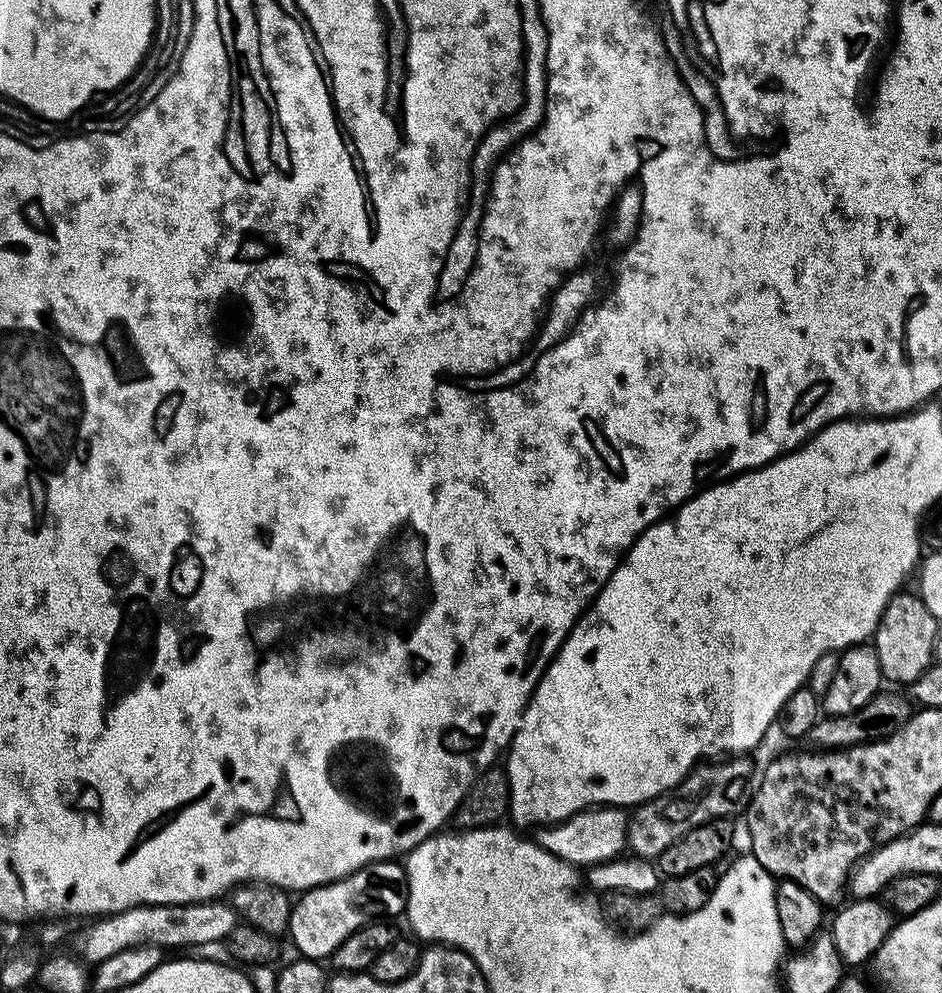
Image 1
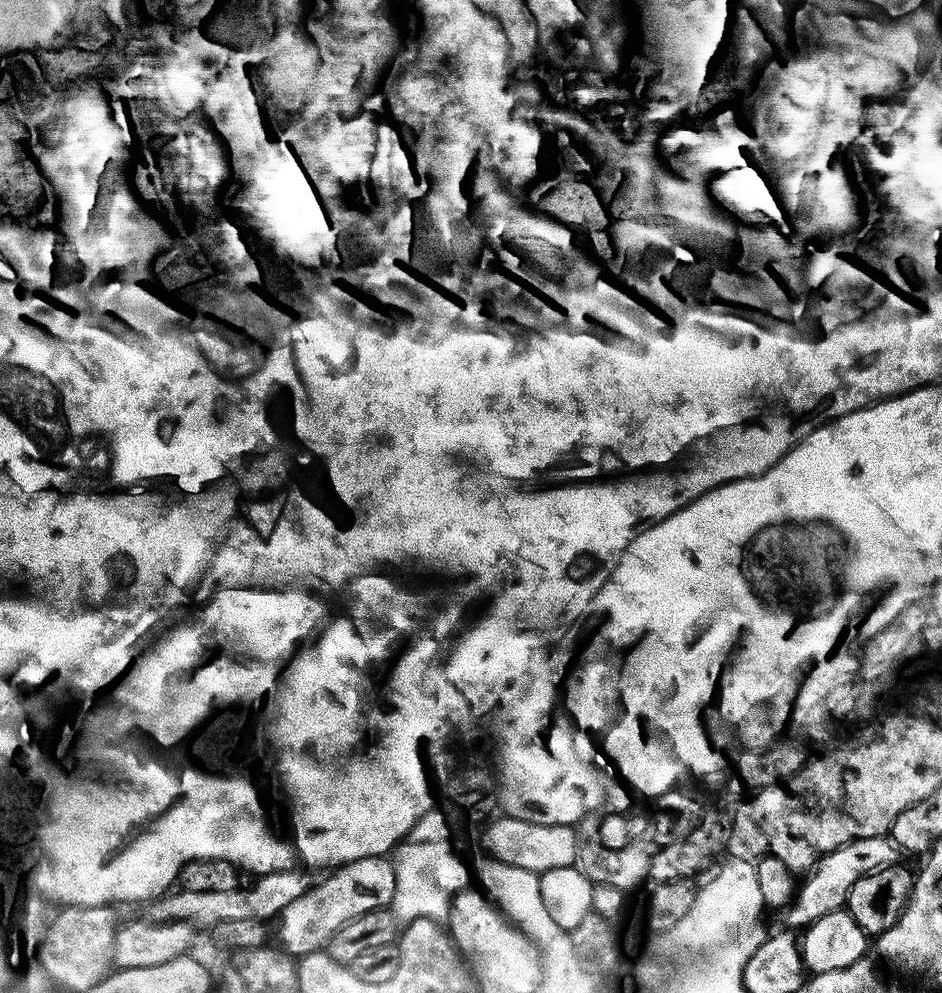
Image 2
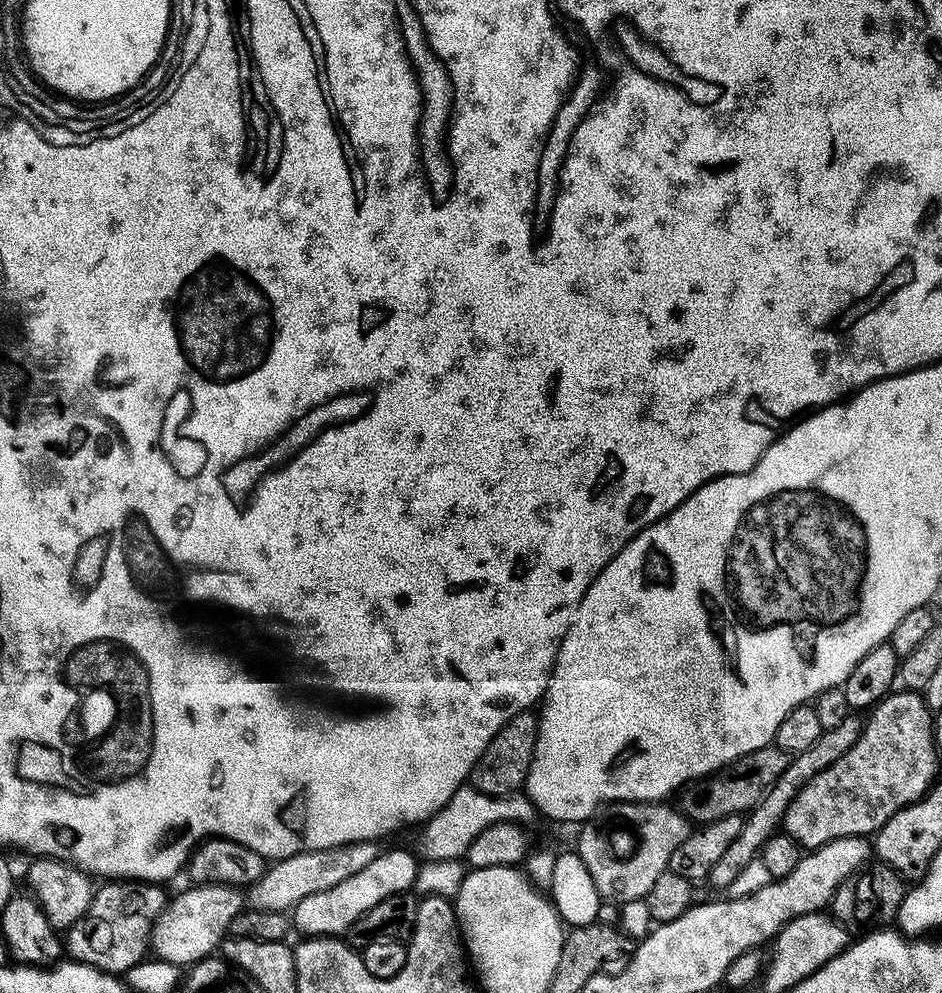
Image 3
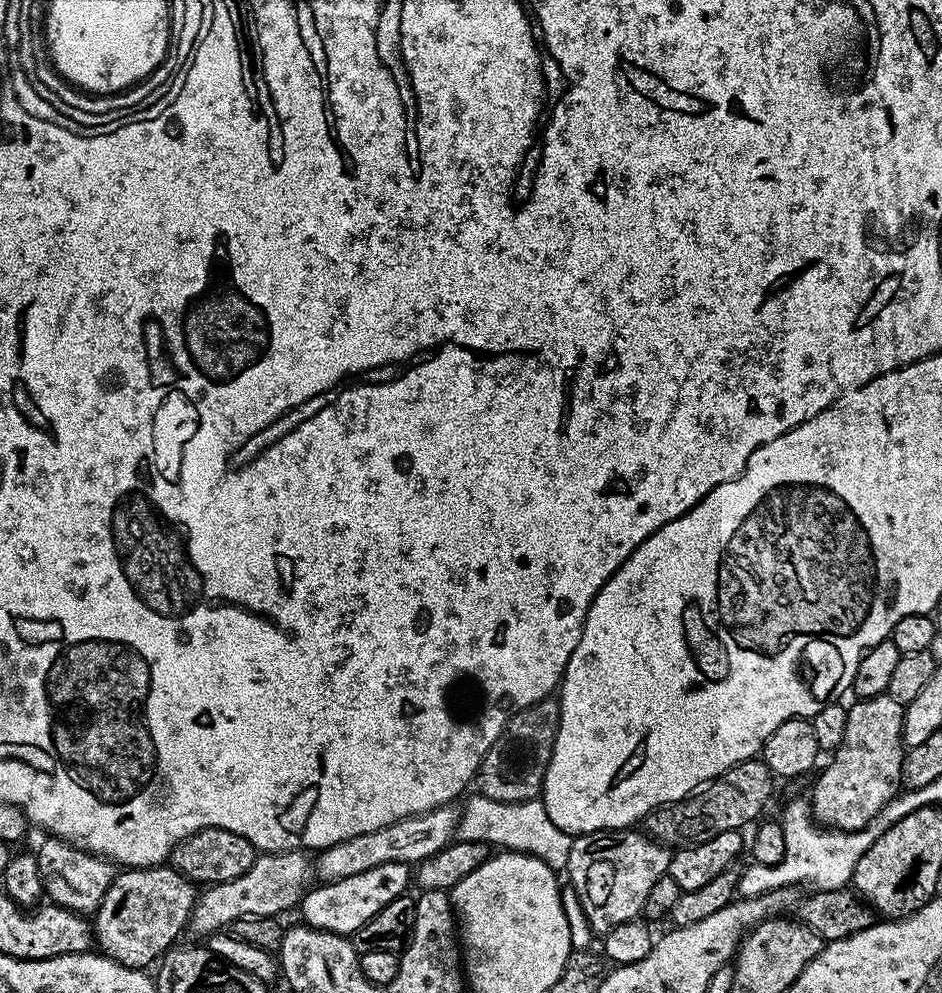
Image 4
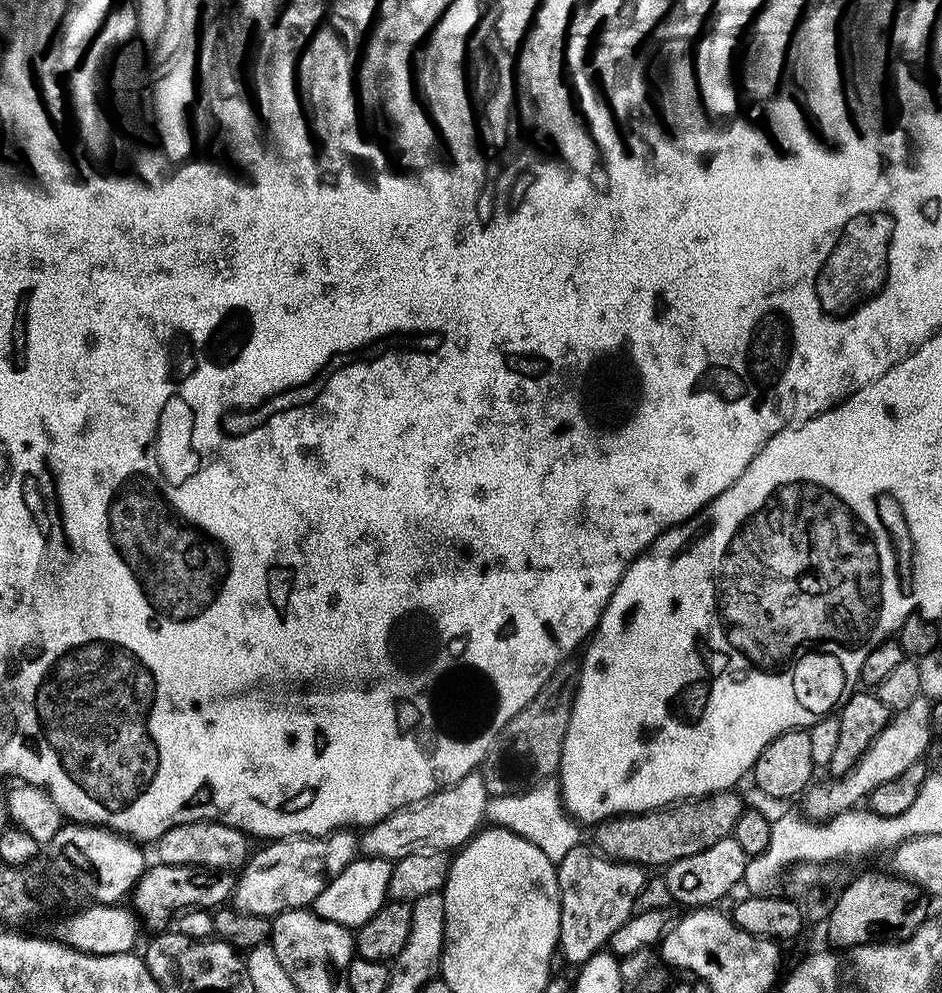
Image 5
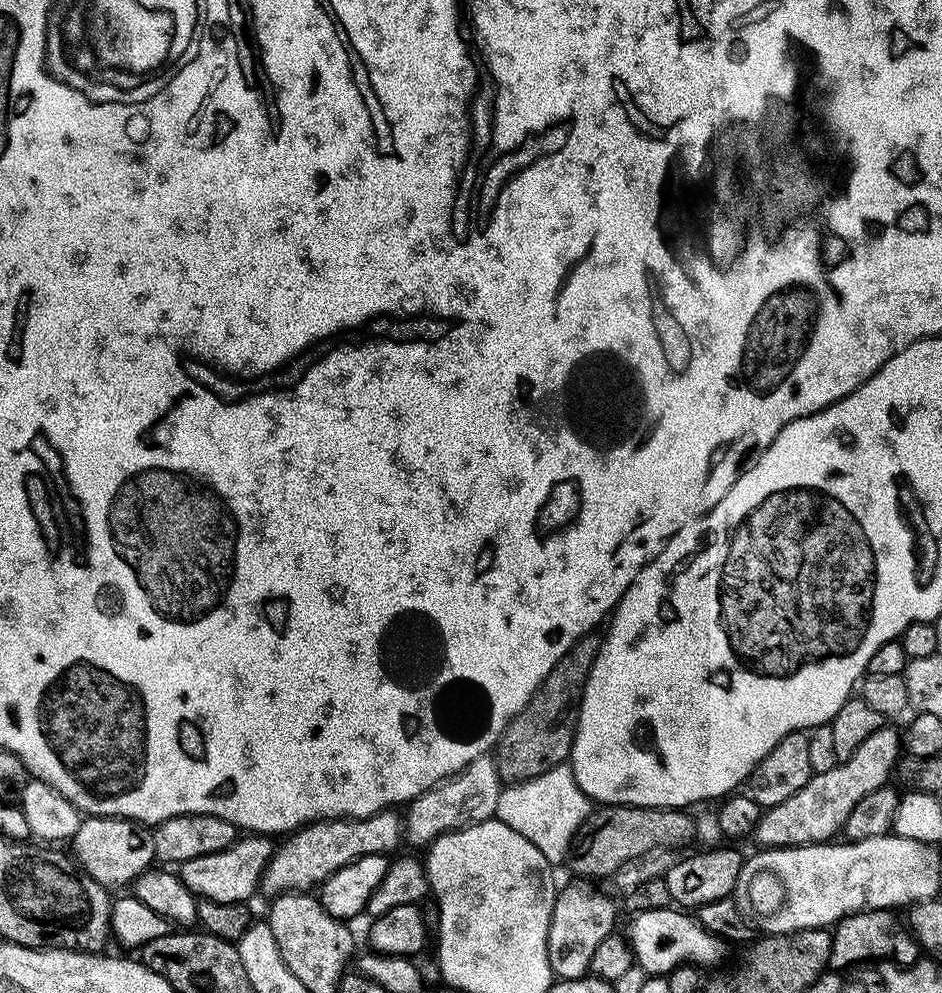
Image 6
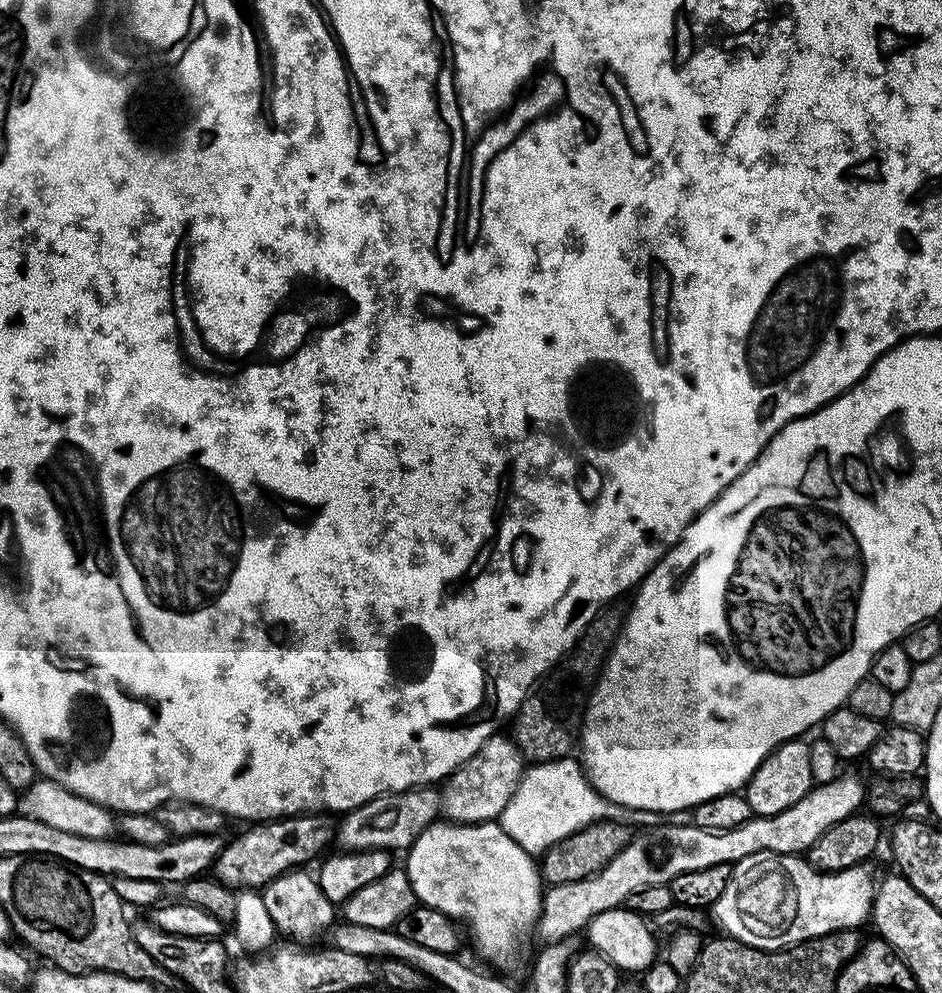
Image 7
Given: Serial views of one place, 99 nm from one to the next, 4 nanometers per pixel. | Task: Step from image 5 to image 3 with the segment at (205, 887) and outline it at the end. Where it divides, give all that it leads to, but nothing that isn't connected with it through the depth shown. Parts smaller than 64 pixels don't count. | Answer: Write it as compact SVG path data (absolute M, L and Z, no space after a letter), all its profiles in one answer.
M112 880L103 884L106 885L93 893L87 911L67 929L66 948L75 963L90 965L101 972L122 976L147 957L152 927L166 907L168 895L166 896L161 889L161 885L154 882Z

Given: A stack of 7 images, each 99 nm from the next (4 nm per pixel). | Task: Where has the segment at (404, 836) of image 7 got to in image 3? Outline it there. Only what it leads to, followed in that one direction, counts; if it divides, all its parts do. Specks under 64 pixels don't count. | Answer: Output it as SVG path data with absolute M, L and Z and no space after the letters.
M224 884L193 885L174 897L155 921L150 936L151 949L161 960L181 968L189 967L213 955L227 937L233 918L245 907L245 897L237 887Z

